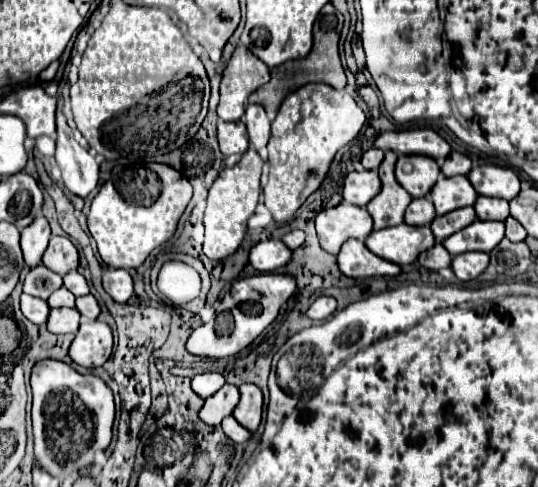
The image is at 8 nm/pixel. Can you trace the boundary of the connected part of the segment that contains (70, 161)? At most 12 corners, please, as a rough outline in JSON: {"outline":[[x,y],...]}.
{"outline":[[58,114],[54,158],[64,186],[86,198],[98,186],[98,162]]}

